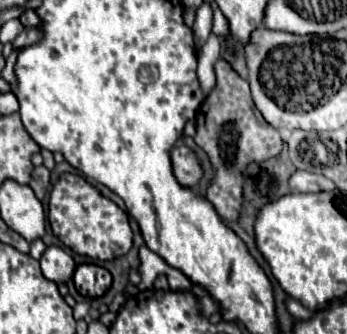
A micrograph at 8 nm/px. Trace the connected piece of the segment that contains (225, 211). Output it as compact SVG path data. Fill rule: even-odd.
M218 60L214 64L216 70L216 86L202 102L196 114L196 144L204 148L210 156L210 162L216 170L214 182L206 190L208 202L214 206L218 216L226 222L236 222L242 206L242 170L248 162L260 162L264 158L272 158L282 150L282 138L274 126L260 118L256 106L252 106L252 98L248 94L248 82L240 78L226 60Z

